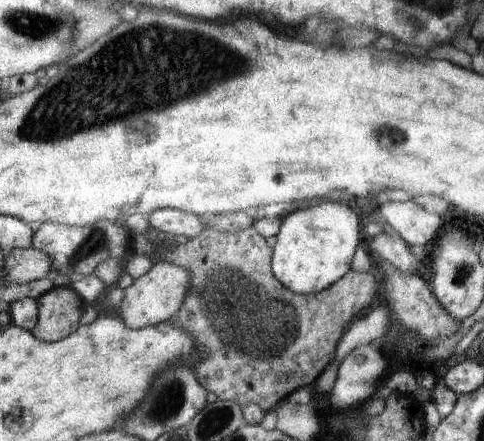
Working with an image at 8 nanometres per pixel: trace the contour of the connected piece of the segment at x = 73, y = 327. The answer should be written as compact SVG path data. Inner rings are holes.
M69 285L54 287L36 299L38 322L31 333L44 342L56 342L76 332L86 304Z

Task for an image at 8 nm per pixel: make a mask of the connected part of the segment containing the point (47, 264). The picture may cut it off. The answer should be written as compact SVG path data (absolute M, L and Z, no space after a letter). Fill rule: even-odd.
M30 246L12 250L4 258L3 269L8 282L28 284L51 277L55 273L55 264L47 254Z

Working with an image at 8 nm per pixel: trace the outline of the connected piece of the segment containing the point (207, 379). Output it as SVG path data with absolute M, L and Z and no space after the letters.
M252 226L246 230L236 230L228 233L216 232L214 229L204 229L200 234L194 236L194 238L188 238L185 244L179 244L169 248L169 251L166 252L166 256L164 256L166 262L172 262L172 264L176 264L176 266L182 266L182 268L186 268L186 270L190 272L188 292L186 293L186 298L184 298L182 308L180 308L177 312L177 316L174 318L174 322L176 326L182 326L184 330L188 330L188 334L192 334L192 338L196 340L196 346L200 346L200 350L204 350L204 356L206 356L206 358L202 358L202 360L198 360L198 362L194 364L193 370L196 374L196 380L198 380L207 392L214 392L220 400L236 402L236 404L241 407L248 406L248 404L257 404L266 412L276 409L276 407L283 403L292 392L300 388L312 389L314 387L318 377L334 359L336 345L345 330L349 327L350 322L372 304L374 294L376 294L380 282L375 271L361 273L350 269L340 280L332 283L330 288L324 288L322 292L316 292L316 294L296 294L296 292L292 292L292 290L284 286L280 280L276 280L276 276L272 274L272 255L273 248L268 246L265 238L260 236Z

